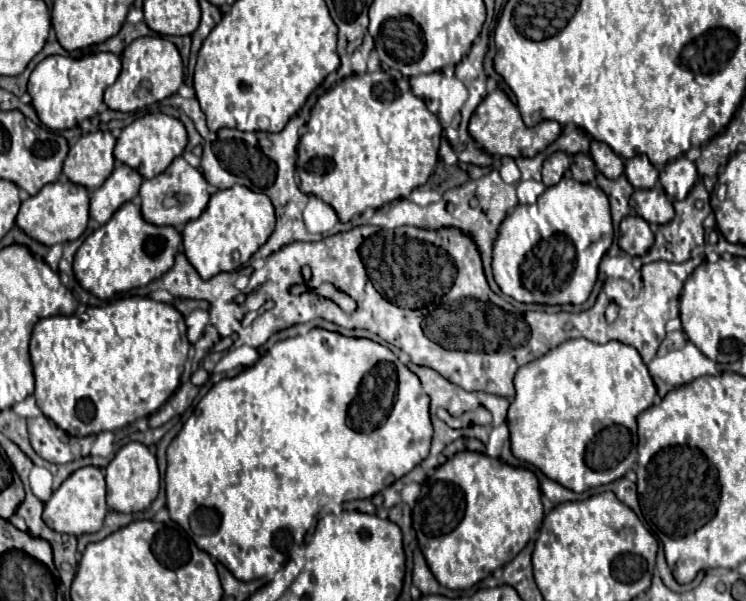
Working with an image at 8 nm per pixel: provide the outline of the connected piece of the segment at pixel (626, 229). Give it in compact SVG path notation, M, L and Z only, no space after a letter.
M628 215L620 221L620 239L618 245L622 251L626 251L632 257L642 257L648 253L648 249L654 243L654 233L650 225L638 217L638 215Z

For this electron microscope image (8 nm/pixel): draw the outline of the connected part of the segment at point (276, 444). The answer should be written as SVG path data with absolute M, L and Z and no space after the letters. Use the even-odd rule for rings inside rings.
M314 327L308 333L274 343L274 347L264 357L260 357L256 365L244 369L232 379L222 379L200 399L190 419L184 423L182 431L168 447L168 469L164 477L166 499L168 499L166 507L170 511L172 521L184 527L184 531L188 531L192 539L196 539L196 545L202 551L206 551L210 557L214 557L218 563L228 567L236 579L252 581L252 579L272 575L288 561L290 551L304 543L306 533L316 525L316 513L318 513L316 501L320 495L326 493L326 497L336 497L336 503L372 497L380 493L384 487L388 487L392 481L410 473L428 455L430 437L432 437L432 421L430 421L428 409L430 409L430 399L428 399L428 393L422 389L420 379L386 345L380 345L366 337L346 337L336 331ZM374 365L390 367L392 373L372 371Z

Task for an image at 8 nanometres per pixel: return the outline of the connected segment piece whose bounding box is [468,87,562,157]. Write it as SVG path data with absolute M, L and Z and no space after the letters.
M496 87L474 111L470 125L470 135L478 143L480 149L488 151L490 155L508 155L508 157L532 157L540 153L544 147L554 143L562 131L562 125L558 121L540 121L536 127L526 127L518 107L508 99L508 95Z

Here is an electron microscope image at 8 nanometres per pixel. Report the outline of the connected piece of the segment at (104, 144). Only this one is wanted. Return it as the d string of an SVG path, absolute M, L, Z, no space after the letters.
M110 131L82 135L64 161L64 175L88 191L100 187L114 169L116 137Z

